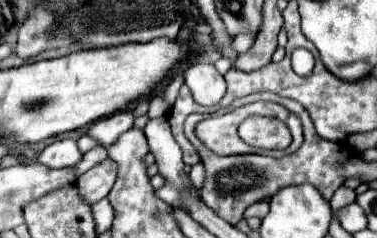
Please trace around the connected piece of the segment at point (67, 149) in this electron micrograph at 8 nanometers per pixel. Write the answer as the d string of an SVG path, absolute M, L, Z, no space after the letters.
M64 139L64 141L56 141L48 145L38 157L38 161L50 169L72 167L74 163L78 163L78 159L82 159L82 153L78 151L76 141L72 139Z

